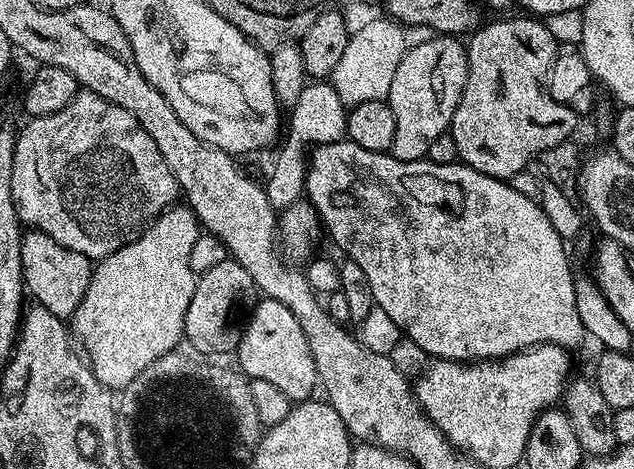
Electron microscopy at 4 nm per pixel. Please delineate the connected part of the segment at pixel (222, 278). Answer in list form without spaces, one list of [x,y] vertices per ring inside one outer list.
[[[230,258],[223,260],[220,265],[213,266],[212,270],[207,270],[198,277],[183,323],[184,339],[190,342],[198,355],[222,356],[221,354],[229,351],[232,353],[236,349],[238,335],[233,334],[232,330],[227,328],[229,314],[235,300],[242,293],[245,294],[253,289],[254,284],[249,278],[249,272]]]

